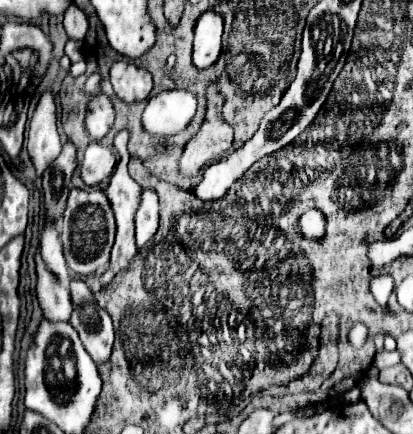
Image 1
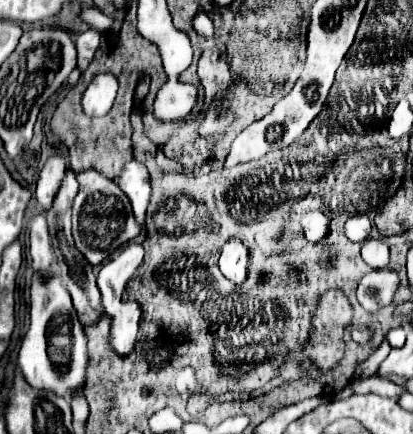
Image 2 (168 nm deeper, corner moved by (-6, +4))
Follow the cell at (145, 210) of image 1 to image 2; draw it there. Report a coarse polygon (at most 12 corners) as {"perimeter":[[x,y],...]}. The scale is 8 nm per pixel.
{"perimeter":[[138,160],[126,162],[116,184],[144,226],[150,176]]}

